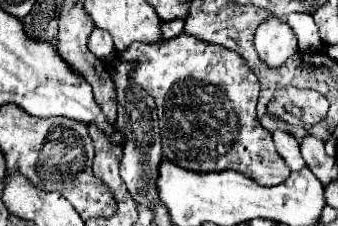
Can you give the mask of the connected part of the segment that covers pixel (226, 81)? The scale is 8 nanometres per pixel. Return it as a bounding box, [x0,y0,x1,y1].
[119,34,291,186]

